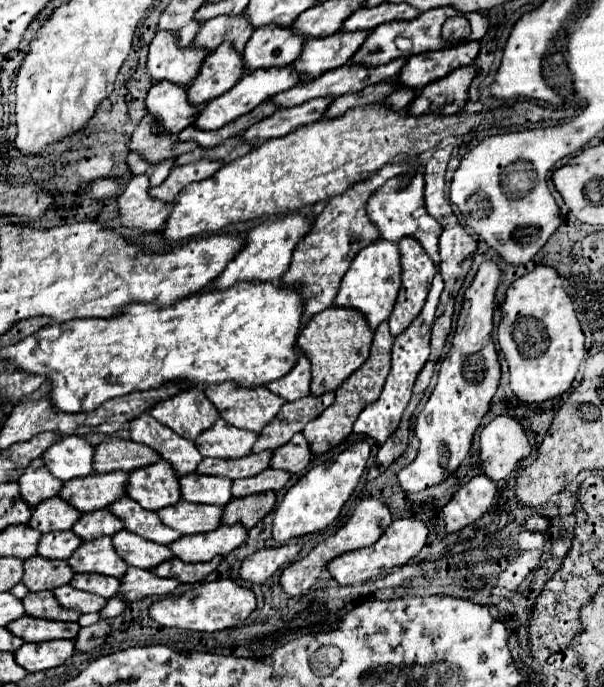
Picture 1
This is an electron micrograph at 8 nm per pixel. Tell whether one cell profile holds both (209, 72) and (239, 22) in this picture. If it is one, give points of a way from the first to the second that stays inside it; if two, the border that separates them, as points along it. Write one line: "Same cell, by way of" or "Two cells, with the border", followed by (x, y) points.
Two cells, with the border (208, 52), (215, 51), (223, 42), (230, 42), (231, 46), (239, 54), (241, 54)

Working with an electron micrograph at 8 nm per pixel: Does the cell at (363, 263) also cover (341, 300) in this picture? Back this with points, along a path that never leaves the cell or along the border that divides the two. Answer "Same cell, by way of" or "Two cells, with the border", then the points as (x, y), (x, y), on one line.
Same cell, by way of (354, 280), (342, 297)

